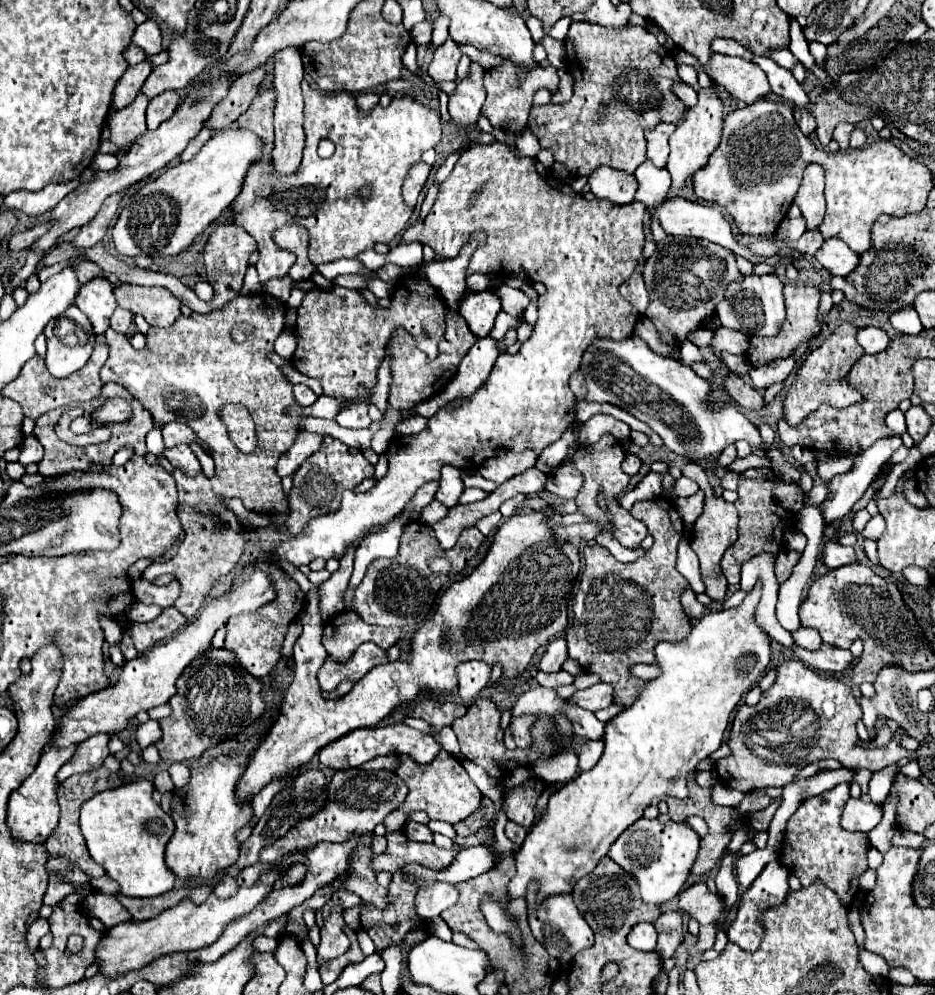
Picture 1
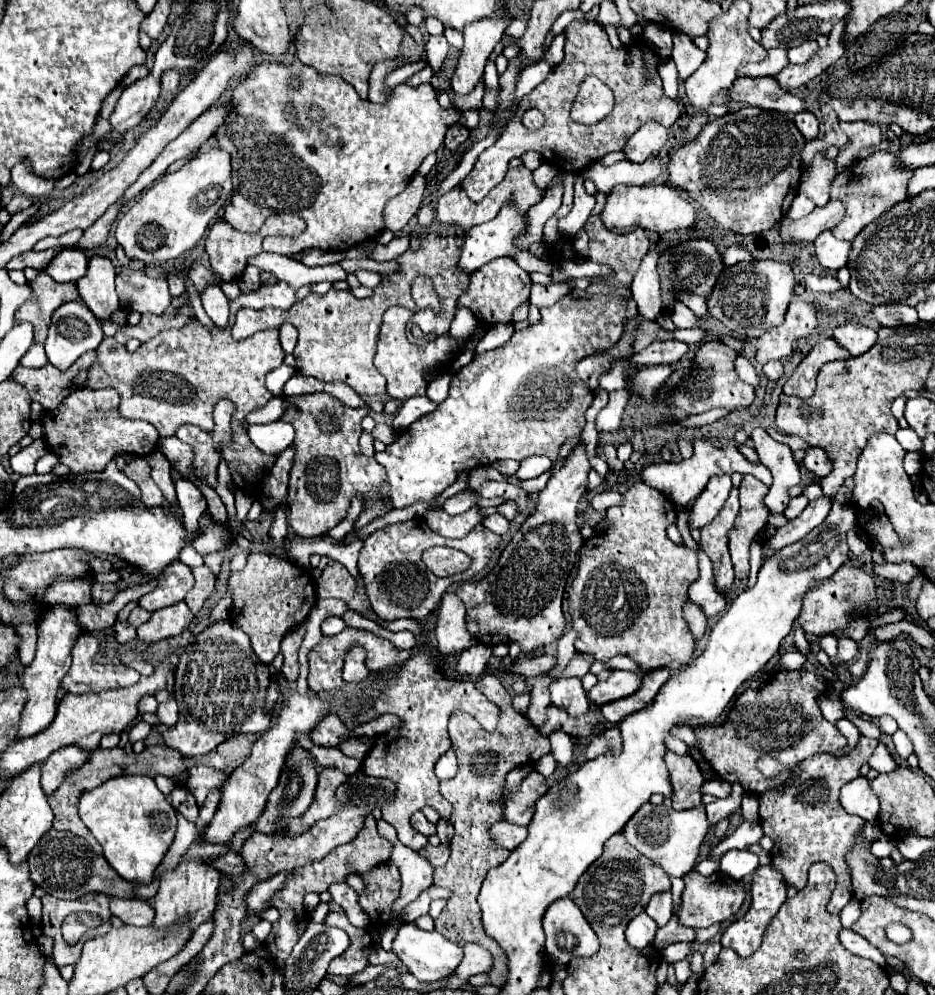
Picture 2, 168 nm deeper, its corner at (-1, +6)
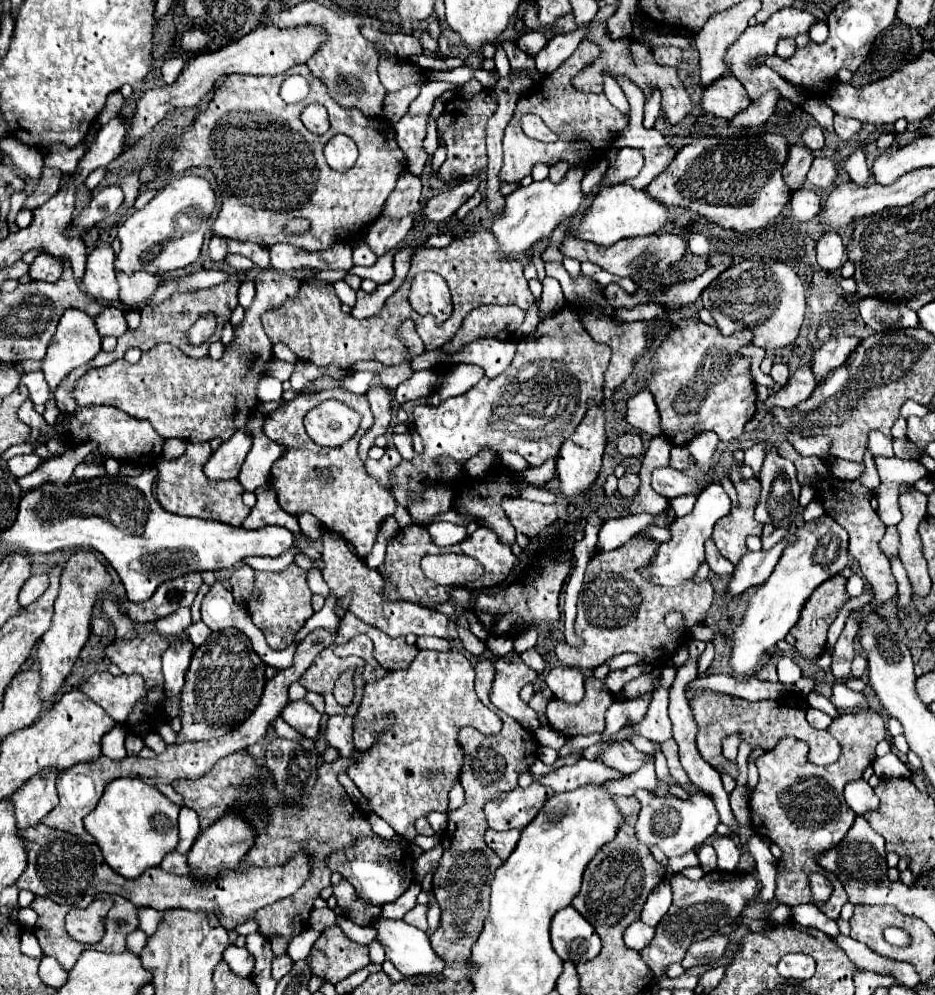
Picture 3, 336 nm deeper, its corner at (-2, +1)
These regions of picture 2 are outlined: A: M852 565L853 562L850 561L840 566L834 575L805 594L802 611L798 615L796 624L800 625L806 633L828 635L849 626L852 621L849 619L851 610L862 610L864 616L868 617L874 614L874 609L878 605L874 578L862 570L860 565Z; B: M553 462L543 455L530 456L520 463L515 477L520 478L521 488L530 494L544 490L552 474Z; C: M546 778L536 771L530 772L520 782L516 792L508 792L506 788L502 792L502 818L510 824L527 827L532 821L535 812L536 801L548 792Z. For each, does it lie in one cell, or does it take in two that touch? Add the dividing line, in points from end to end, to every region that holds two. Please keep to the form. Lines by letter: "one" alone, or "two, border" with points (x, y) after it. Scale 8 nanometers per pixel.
A: one
B: two, border (551, 469), (544, 471), (536, 477), (521, 481)
C: one

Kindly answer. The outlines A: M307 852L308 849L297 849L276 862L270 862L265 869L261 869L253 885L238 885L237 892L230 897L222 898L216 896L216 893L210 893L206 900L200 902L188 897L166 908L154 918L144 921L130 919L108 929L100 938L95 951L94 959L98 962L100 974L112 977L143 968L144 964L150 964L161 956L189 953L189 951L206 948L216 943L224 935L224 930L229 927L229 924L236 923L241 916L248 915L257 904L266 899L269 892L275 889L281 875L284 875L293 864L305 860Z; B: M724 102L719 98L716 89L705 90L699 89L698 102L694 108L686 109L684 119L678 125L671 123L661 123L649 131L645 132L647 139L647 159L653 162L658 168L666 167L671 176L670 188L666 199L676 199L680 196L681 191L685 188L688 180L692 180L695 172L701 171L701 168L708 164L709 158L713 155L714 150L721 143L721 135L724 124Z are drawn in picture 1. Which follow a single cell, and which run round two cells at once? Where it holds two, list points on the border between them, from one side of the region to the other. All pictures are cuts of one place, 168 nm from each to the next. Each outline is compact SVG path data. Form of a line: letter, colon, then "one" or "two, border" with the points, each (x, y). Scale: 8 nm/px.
A: one
B: two, border (677, 125), (668, 138), (669, 153), (665, 162), (666, 166)

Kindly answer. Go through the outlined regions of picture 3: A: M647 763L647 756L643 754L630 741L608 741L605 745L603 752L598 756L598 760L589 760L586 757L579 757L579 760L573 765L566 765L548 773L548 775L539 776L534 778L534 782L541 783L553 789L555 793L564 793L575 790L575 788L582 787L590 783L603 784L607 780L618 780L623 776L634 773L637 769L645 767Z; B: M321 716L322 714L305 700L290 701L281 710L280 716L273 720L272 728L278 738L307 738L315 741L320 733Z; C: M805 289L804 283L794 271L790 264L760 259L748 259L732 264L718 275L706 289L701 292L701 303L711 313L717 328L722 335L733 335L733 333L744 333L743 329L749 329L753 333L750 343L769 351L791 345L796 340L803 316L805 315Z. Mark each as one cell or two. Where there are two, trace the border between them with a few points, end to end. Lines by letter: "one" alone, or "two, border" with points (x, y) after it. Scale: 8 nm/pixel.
A: two, border (598, 760), (606, 766), (615, 768), (624, 775)
B: two, border (279, 716), (291, 725), (303, 737)
C: one

